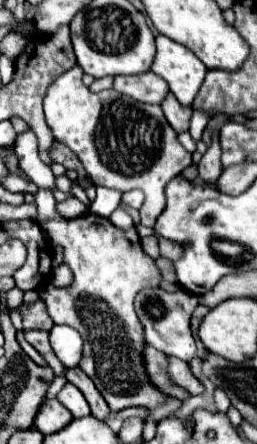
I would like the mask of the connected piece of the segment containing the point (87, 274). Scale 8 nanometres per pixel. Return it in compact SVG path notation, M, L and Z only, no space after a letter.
M85 214L73 220L49 220L39 222L45 240L63 248L63 262L73 272L73 284L57 288L45 284L37 288L39 300L45 302L47 312L55 324L75 328L83 342L83 358L79 368L93 380L105 402L113 412L129 406L155 408L165 402L165 394L157 392L147 382L141 350L145 344L143 326L135 314L133 298L143 288L159 286L159 270L155 262L141 250L139 234L135 228L121 230L107 218L97 214Z

